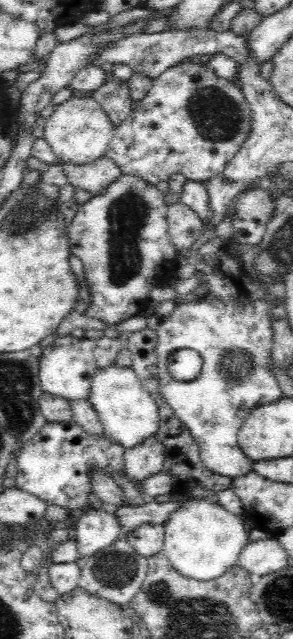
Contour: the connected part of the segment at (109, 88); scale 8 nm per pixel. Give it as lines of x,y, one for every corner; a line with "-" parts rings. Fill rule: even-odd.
117,78
108,80
93,90
92,98
103,108
103,112
115,128
119,127
132,112
129,86
127,82
121,82

